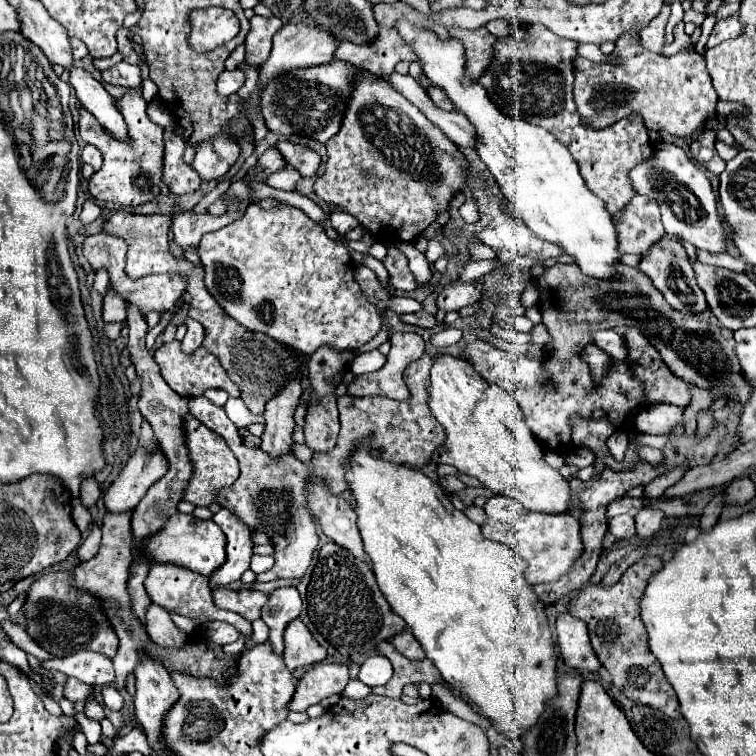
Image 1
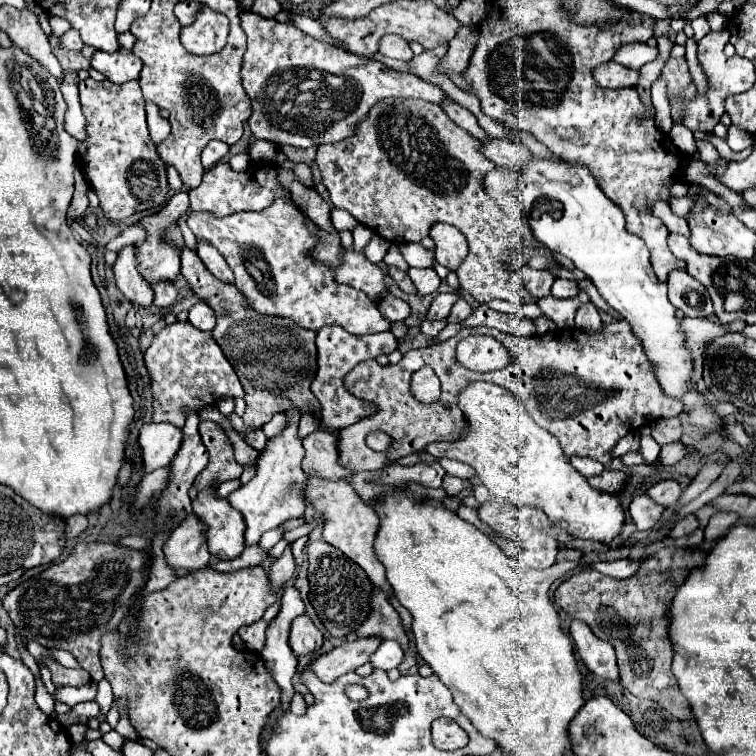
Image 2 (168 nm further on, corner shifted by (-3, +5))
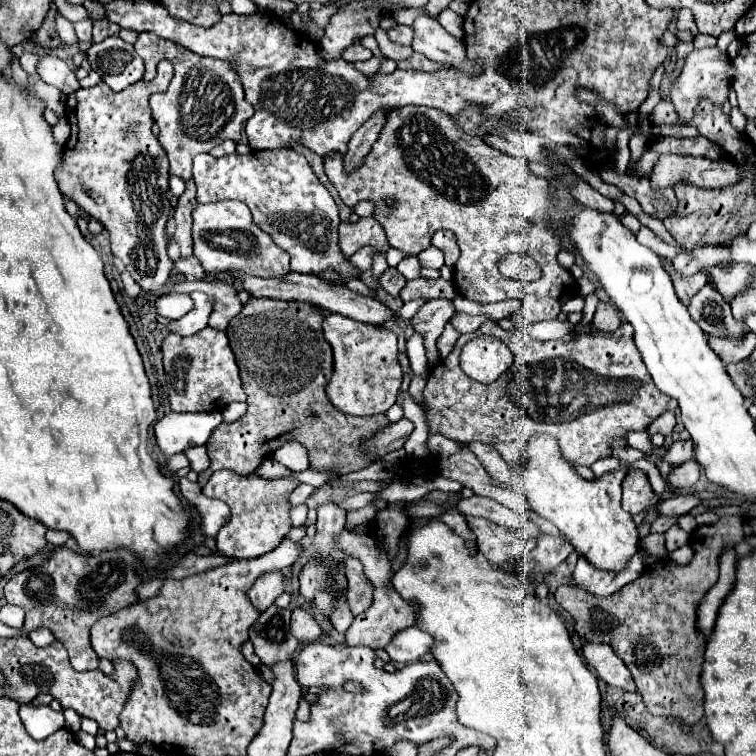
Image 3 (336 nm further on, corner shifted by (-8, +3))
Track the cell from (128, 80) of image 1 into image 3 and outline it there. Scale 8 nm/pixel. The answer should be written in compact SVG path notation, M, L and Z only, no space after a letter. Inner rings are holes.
M119 36L105 38L103 42L93 44L87 50L87 58L91 68L115 92L121 92L141 80L145 72L143 60L135 52L135 48L123 42Z

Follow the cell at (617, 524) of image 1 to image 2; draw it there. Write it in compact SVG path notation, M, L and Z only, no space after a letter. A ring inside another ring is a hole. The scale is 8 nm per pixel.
M636 496L628 508L628 514L630 514L632 522L636 524L636 530L656 528L662 512L664 512L664 508L654 504L648 496Z

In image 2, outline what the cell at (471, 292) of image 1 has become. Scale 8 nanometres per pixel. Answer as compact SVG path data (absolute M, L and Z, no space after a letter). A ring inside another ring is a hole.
M438 294L432 302L432 306L428 308L428 318L430 320L440 320L446 318L450 314L450 308L454 306L454 302L458 300L458 294Z

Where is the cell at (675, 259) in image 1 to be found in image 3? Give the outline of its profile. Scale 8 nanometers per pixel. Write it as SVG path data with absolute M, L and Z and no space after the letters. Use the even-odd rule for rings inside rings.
M709 284L691 300L689 314L701 326L701 330L711 336L725 334L725 338L743 338L743 334L749 330L747 324L733 318L731 306Z

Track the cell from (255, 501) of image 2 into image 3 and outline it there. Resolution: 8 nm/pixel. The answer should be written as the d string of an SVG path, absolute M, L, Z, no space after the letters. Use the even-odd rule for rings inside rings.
M301 484L297 490L293 490L291 492L291 496L289 496L289 500L291 500L291 506L295 506L295 504L303 504L311 494L313 494L313 486L309 486L309 484Z

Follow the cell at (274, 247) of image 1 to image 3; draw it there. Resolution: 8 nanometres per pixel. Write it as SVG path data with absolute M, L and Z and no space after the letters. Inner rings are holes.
M239 200L199 204L193 210L193 254L199 258L207 274L235 270L259 278L281 278L291 272L289 254L279 250L279 246L267 238L267 234L251 220L247 206ZM209 260L215 262L209 264Z

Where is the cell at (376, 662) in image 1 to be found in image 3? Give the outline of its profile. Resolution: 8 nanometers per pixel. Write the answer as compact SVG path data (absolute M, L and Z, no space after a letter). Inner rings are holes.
M413 626L413 628L405 628L399 634L395 634L395 638L385 646L385 652L393 662L407 664L429 654L431 646L435 646L435 638L427 634L425 630Z

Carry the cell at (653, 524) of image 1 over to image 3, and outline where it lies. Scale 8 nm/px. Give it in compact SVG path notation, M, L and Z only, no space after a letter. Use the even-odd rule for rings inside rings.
M691 458L679 466L675 466L669 474L669 484L675 488L691 488L699 480L699 464Z

